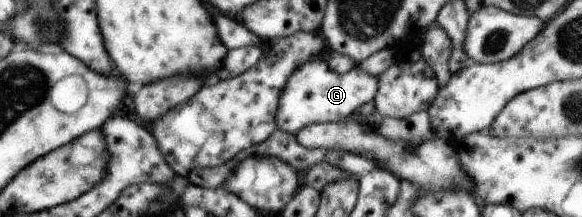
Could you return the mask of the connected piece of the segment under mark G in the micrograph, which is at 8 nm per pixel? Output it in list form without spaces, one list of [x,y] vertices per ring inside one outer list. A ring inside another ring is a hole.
[[[325,56],[321,60],[309,59],[307,63],[301,63],[300,67],[292,72],[288,82],[285,83],[284,90],[281,91],[275,116],[276,127],[294,135],[300,128],[309,126],[311,123],[345,119],[365,103],[371,103],[377,90],[379,90],[378,75],[370,75],[357,66],[345,74],[335,74],[329,70]]]

